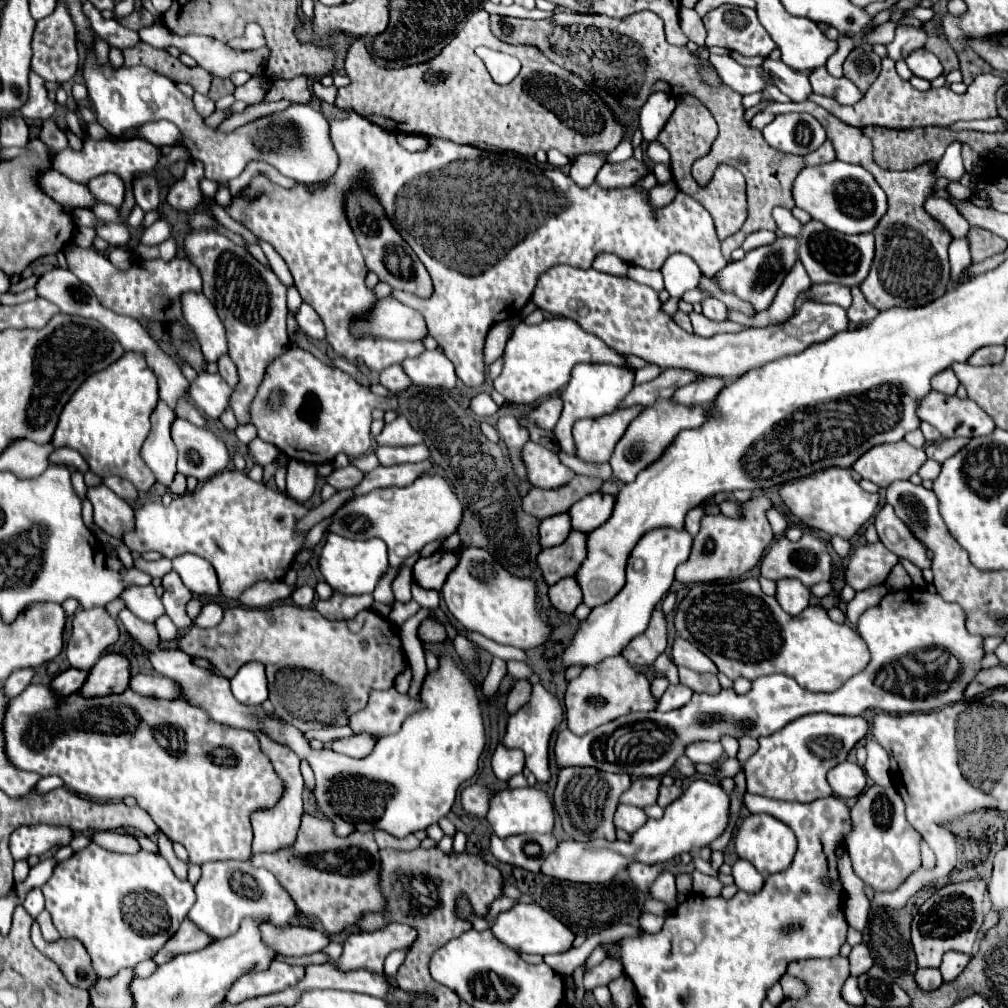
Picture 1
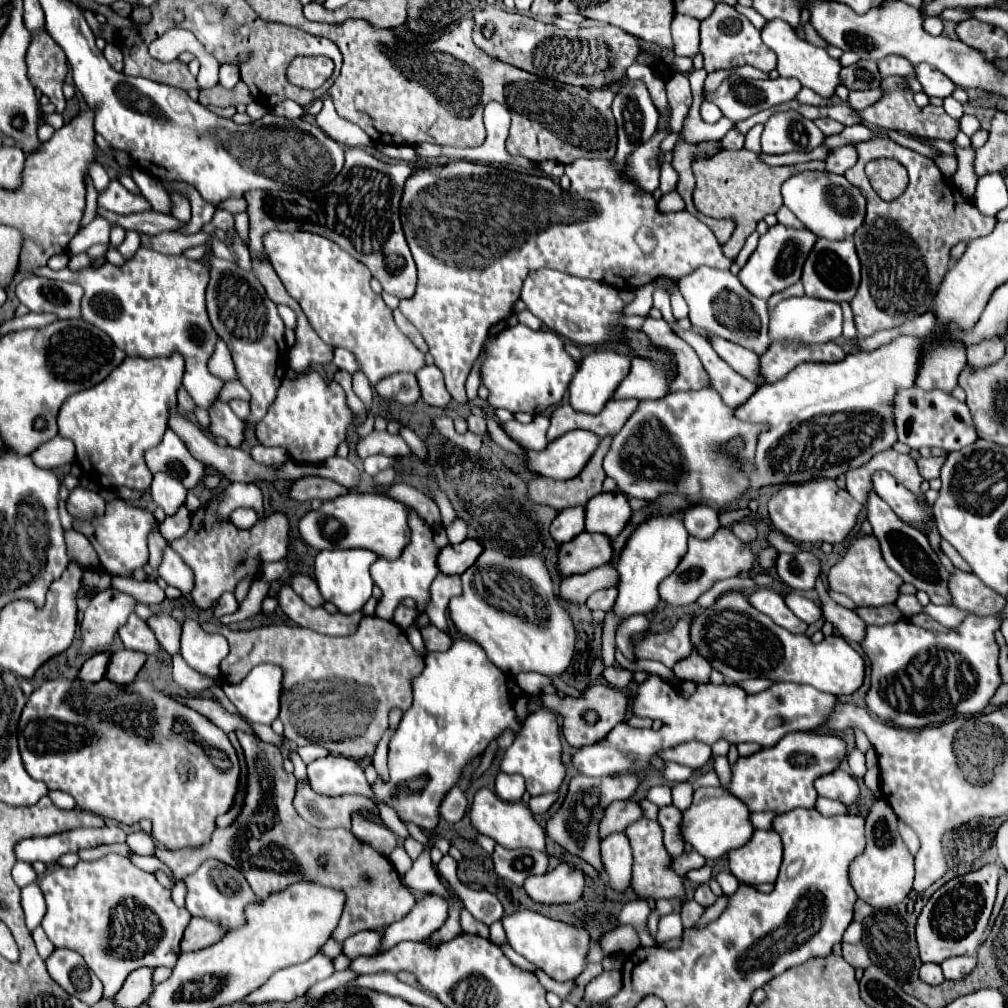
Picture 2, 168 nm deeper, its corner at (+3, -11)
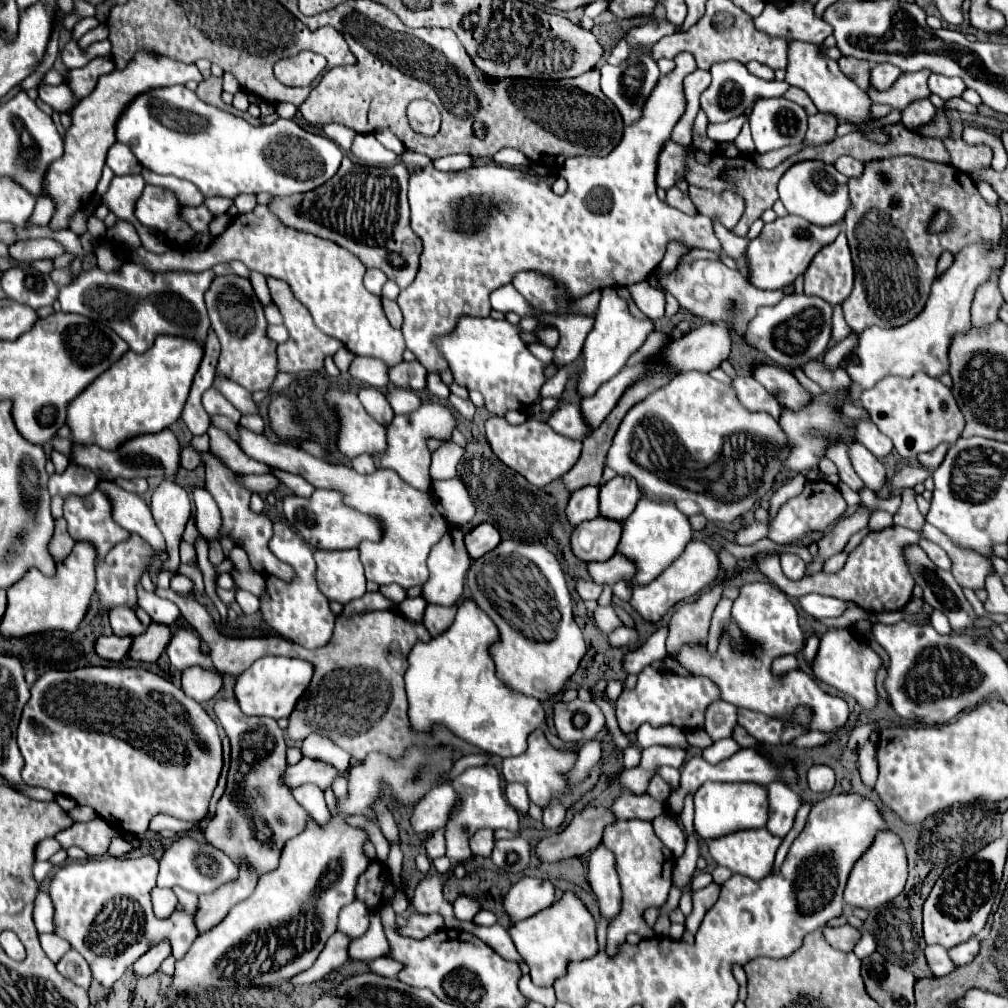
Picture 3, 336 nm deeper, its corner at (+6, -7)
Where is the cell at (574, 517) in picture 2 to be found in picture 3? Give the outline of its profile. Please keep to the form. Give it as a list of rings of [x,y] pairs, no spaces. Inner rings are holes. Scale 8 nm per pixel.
[[[587,485],[575,491],[567,505],[567,519],[571,525],[599,517],[599,485]]]

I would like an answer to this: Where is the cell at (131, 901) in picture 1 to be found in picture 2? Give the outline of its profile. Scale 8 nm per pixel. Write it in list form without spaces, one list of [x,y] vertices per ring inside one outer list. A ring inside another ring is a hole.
[[[108,853],[98,861],[78,861],[78,865],[72,869],[60,867],[58,871],[40,877],[38,885],[46,899],[46,915],[42,919],[42,929],[46,931],[54,947],[74,949],[84,957],[86,965],[102,981],[106,999],[112,999],[120,991],[126,977],[140,967],[174,967],[182,933],[190,923],[192,915],[186,911],[186,907],[174,905],[170,889],[164,889],[156,881],[154,873],[146,873],[134,867],[122,855]]]

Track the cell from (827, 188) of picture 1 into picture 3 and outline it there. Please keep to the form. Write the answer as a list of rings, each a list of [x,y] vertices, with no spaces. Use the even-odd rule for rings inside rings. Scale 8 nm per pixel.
[[[801,161],[795,163],[779,181],[779,199],[791,215],[799,215],[813,225],[835,225],[845,219],[847,209],[851,207],[847,177],[839,173],[833,165],[823,161]]]

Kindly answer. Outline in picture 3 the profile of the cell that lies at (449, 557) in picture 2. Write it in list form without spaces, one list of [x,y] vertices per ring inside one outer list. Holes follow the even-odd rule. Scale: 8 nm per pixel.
[[[481,523],[471,533],[465,535],[467,553],[469,553],[471,559],[483,557],[485,553],[493,551],[499,543],[501,543],[501,535],[499,535],[499,531],[495,527],[491,527],[491,523]]]

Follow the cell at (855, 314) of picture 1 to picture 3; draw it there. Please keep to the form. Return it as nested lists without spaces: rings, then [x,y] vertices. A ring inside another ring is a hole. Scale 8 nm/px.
[[[839,305],[833,307],[833,329],[831,329],[831,337],[833,337],[833,341],[839,343],[839,341],[845,339],[849,333],[851,333],[851,329],[849,329],[849,325],[847,325],[845,319],[843,319],[843,311],[841,311],[841,307],[839,307]]]

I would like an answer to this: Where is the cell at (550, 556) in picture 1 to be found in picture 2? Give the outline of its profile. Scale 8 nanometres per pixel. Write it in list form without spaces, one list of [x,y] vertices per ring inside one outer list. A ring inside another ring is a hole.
[[[584,531],[558,549],[556,569],[560,577],[570,577],[574,573],[586,573],[594,567],[606,565],[610,559],[610,539],[606,535]]]

